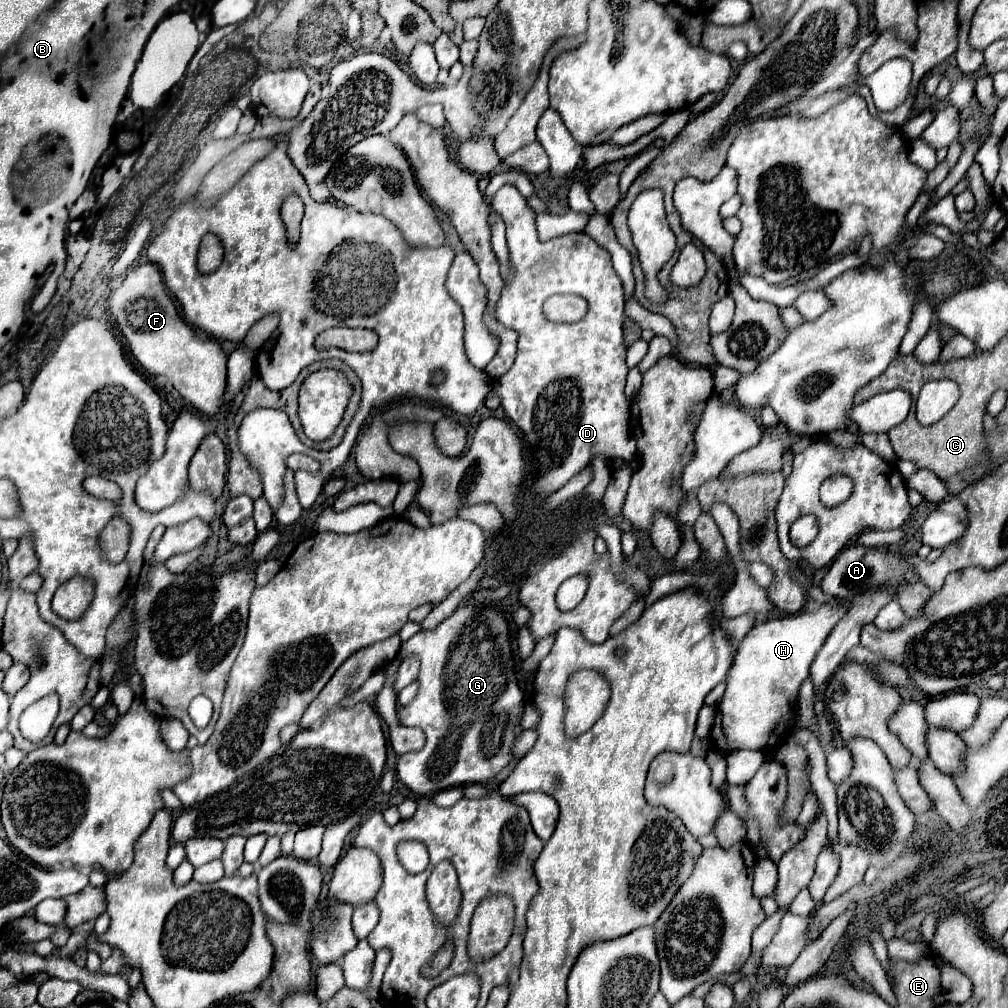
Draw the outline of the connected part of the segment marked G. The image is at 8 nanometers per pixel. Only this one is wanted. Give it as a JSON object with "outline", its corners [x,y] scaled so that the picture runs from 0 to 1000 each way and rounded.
{"outline":[[[479,599],[479,601],[475,601],[475,603],[459,601],[459,603],[451,605],[451,609],[445,611],[445,613],[443,613],[441,617],[438,617],[436,621],[432,621],[432,623],[428,623],[428,625],[418,625],[418,627],[414,627],[408,635],[400,637],[400,639],[398,639],[398,645],[396,645],[396,649],[394,649],[394,653],[396,653],[396,655],[402,655],[402,653],[406,653],[406,651],[412,651],[412,653],[416,655],[416,659],[418,659],[418,661],[416,661],[416,673],[414,673],[414,677],[416,677],[416,687],[414,687],[414,690],[412,690],[404,700],[398,700],[394,708],[396,708],[396,716],[398,716],[398,718],[416,720],[416,722],[422,726],[422,730],[424,730],[424,738],[422,738],[422,742],[416,744],[416,746],[406,746],[406,748],[396,750],[396,754],[394,754],[394,768],[396,768],[398,776],[400,776],[404,782],[408,782],[412,788],[416,788],[416,790],[428,790],[428,788],[432,788],[432,786],[438,786],[438,782],[459,780],[459,778],[473,778],[473,776],[481,778],[481,776],[489,774],[489,772],[507,756],[505,742],[507,742],[507,738],[509,738],[509,734],[511,734],[511,728],[517,726],[515,714],[517,714],[517,708],[519,708],[519,685],[517,685],[515,675],[513,675],[513,665],[515,665],[515,663],[513,663],[513,659],[515,659],[513,641],[509,639],[509,635],[507,635],[507,631],[505,631],[503,615],[501,615],[501,613],[497,611],[497,607],[495,607],[493,603],[489,603],[487,599],[485,599],[485,601]]]}

